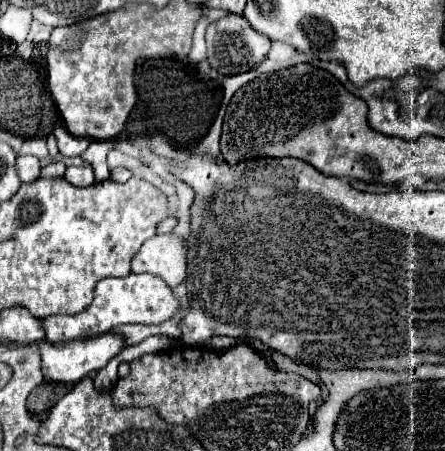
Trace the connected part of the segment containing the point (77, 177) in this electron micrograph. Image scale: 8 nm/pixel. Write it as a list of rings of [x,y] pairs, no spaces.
[[[68,167],[64,179],[78,187],[88,187],[94,183],[94,173],[90,167]]]

